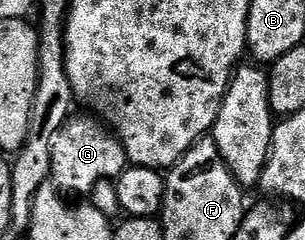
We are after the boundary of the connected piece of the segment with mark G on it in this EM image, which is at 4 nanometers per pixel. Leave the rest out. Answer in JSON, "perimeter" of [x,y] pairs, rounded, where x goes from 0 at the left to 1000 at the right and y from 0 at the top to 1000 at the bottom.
{"perimeter":[[[249,475],[223,496],[197,529],[190,558],[177,558],[177,592],[164,608],[167,763],[180,767],[223,825],[298,821],[308,775],[321,775],[321,758],[377,754],[380,738],[397,733],[426,683],[403,608],[377,563],[325,496],[289,475],[272,479]]]}

